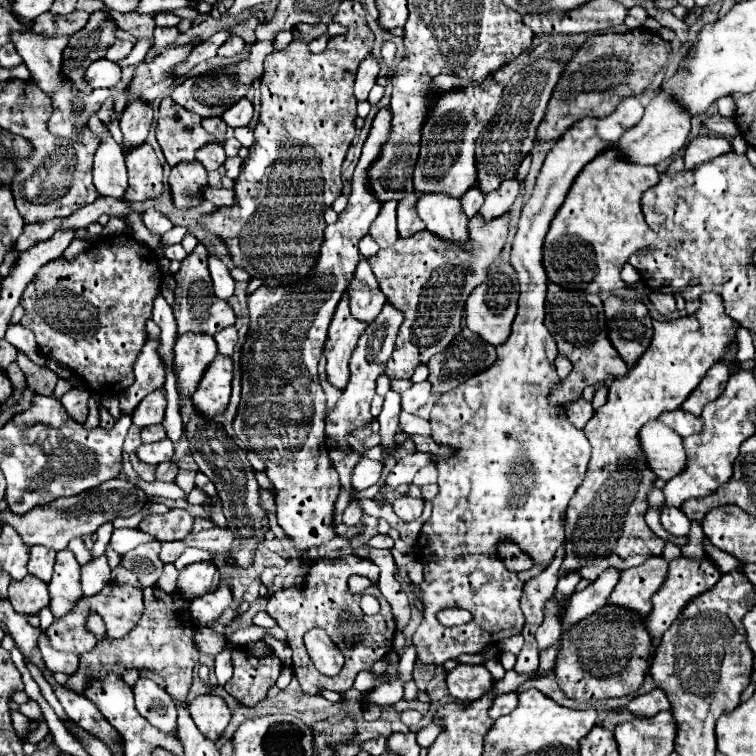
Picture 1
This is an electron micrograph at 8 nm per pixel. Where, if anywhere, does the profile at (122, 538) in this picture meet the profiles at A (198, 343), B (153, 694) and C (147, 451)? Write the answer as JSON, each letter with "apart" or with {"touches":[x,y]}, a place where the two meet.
{"A":"apart","B":"apart","C":"apart"}

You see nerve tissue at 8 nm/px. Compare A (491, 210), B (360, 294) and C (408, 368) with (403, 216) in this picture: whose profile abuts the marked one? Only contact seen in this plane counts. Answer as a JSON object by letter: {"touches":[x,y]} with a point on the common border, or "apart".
{"A":"apart","B":"apart","C":{"touches":[412,235]}}

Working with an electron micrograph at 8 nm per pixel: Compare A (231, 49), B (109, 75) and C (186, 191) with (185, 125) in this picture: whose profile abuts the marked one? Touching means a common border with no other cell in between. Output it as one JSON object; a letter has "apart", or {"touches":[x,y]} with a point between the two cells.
{"A":"apart","B":"apart","C":{"touches":[183,161]}}

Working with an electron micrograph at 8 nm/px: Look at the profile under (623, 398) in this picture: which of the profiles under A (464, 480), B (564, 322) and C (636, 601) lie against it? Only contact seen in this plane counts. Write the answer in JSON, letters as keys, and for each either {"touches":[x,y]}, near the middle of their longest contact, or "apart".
{"A":{"touches":[579,485]},"B":{"touches":[622,375]},"C":{"touches":[641,563]}}

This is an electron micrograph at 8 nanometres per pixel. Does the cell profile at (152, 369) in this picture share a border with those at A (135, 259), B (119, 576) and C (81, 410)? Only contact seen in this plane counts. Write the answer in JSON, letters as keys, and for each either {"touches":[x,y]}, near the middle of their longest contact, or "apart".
{"A":{"touches":[133,369]},"B":"apart","C":"apart"}

